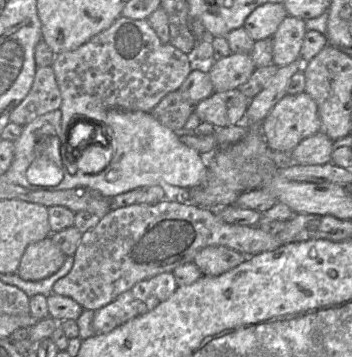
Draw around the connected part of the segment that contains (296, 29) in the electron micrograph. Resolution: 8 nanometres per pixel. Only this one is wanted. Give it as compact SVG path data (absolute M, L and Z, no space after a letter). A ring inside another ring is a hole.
M287 16L273 34L273 64L285 66L300 60L300 51L307 29L305 21Z

